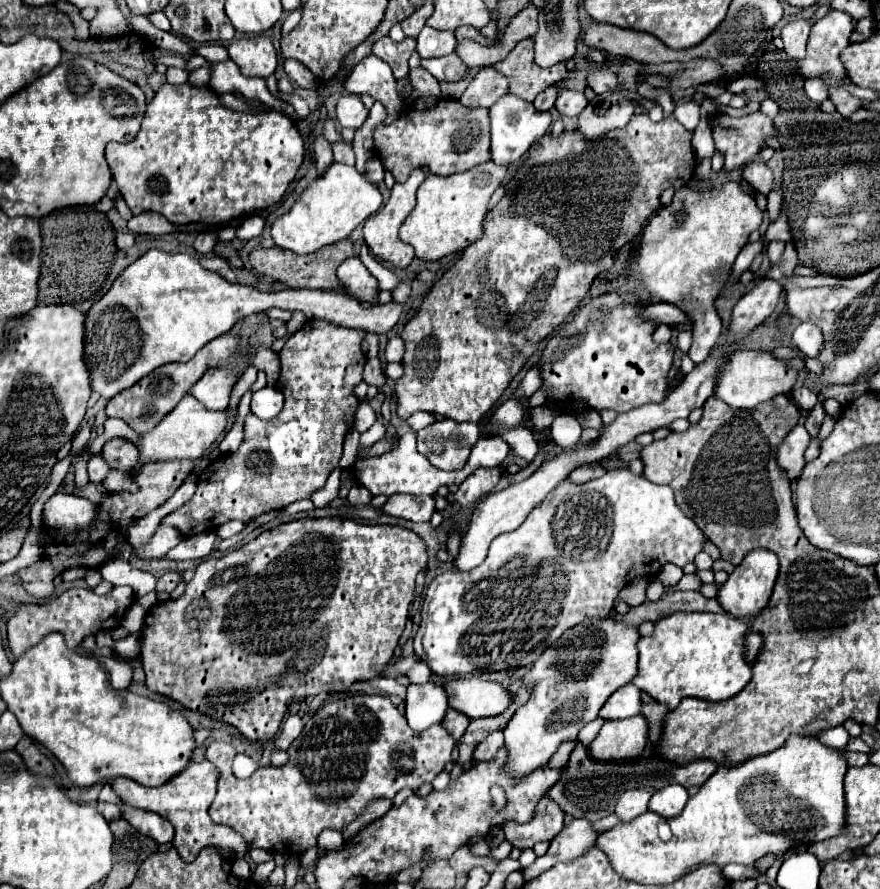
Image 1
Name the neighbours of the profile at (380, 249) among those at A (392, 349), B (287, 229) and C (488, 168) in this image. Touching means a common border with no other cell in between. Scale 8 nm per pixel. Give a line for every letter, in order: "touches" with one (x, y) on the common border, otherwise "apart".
A: apart
B: touches (374, 214)
C: touches (406, 218)

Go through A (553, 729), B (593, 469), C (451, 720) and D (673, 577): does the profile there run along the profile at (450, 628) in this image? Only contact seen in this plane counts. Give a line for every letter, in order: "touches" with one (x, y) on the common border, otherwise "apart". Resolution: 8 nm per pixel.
A: touches (564, 632)
B: touches (585, 481)
C: apart
D: touches (665, 565)

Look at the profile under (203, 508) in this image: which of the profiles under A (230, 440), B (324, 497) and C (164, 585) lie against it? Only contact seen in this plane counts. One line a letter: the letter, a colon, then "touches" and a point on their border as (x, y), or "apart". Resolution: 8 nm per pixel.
A: touches (242, 438)
B: touches (324, 484)
C: apart

